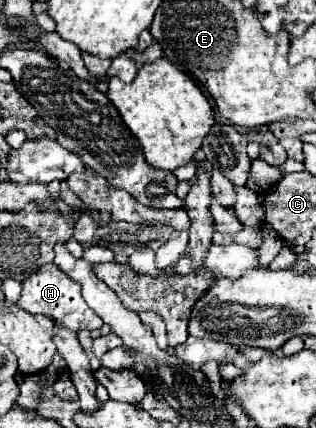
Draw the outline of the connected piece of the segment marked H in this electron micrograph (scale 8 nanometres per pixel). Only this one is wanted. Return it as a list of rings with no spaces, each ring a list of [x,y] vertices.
[[[47,263],[43,267],[39,267],[37,273],[33,273],[29,279],[25,279],[23,293],[17,299],[17,305],[31,315],[45,315],[53,321],[59,321],[65,327],[69,327],[71,331],[79,331],[79,329],[93,331],[103,325],[101,317],[95,315],[95,311],[83,301],[81,287],[75,281],[71,281],[55,263]]]

